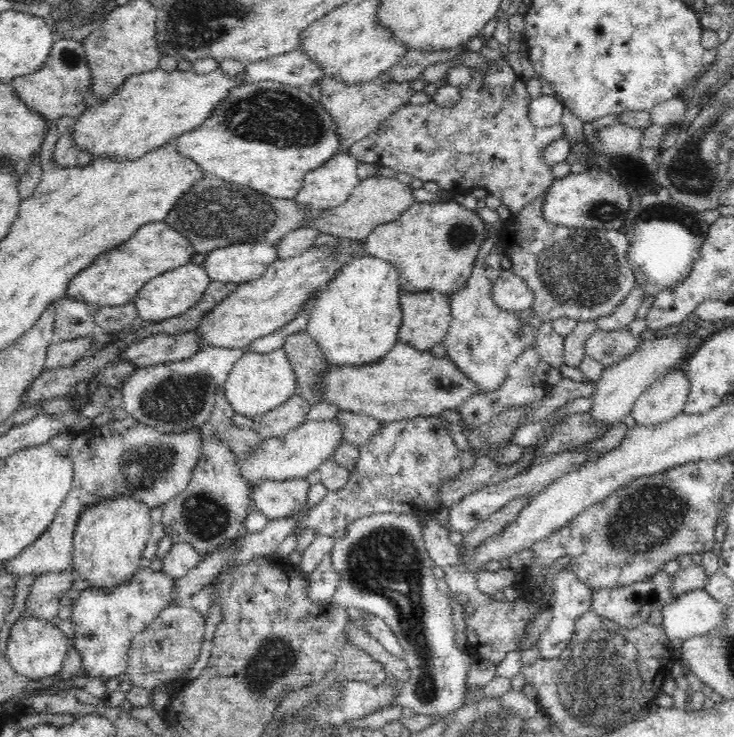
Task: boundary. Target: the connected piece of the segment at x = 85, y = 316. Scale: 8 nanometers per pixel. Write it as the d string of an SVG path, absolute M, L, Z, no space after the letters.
M66 296L62 304L56 301L53 342L71 341L92 335L97 307Z

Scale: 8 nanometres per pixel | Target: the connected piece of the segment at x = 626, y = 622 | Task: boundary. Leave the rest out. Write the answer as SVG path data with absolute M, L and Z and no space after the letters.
M662 570L644 582L634 582L626 586L616 586L616 588L592 589L592 611L612 622L617 622L622 628L636 628L648 622L652 611L662 612L667 605L678 600L679 596L674 593L670 580L672 577Z

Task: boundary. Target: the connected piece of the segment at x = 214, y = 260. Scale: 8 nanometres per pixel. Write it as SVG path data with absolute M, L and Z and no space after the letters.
M242 243L212 250L206 254L202 266L210 280L241 285L260 278L276 259L278 254L273 244Z

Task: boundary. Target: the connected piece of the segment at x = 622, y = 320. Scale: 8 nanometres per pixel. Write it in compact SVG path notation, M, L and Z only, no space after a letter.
M636 284L636 286L630 291L629 296L626 297L616 309L614 309L612 314L595 320L597 328L610 331L627 327L628 324L635 319L636 312L638 312L638 308L642 306L644 298L646 298L644 289Z

